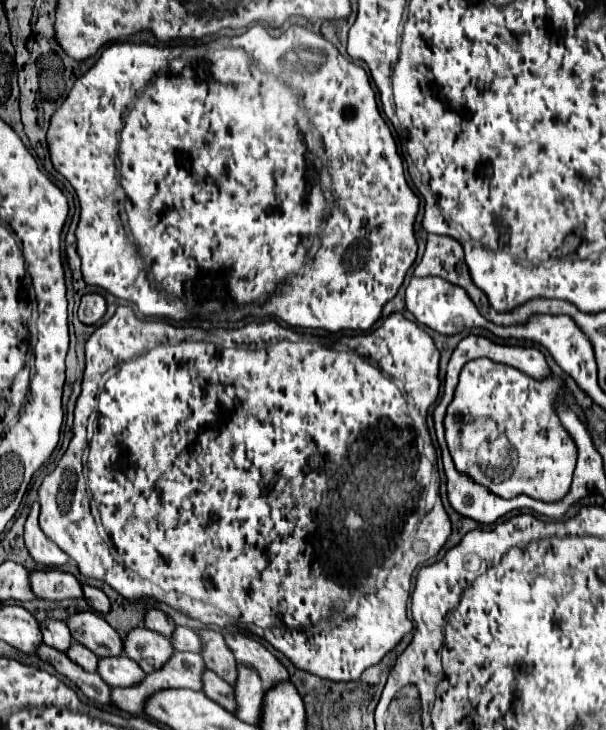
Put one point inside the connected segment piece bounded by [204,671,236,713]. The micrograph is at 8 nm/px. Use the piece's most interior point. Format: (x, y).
(214, 687)

